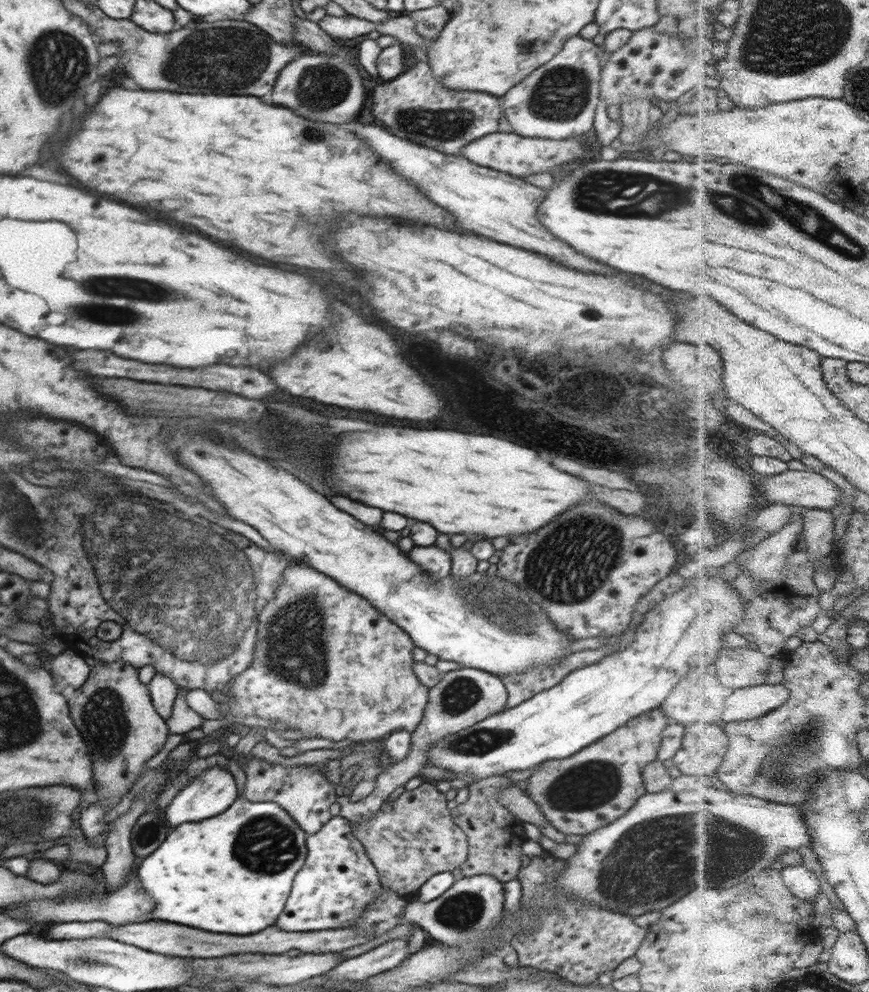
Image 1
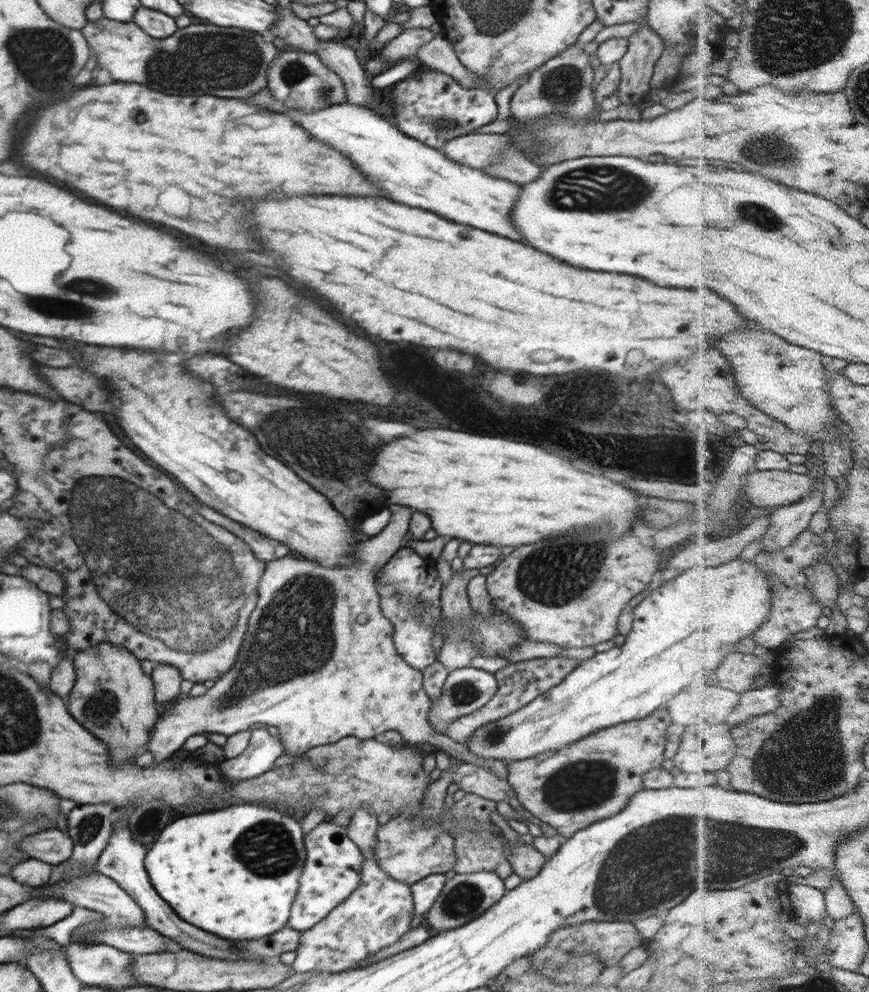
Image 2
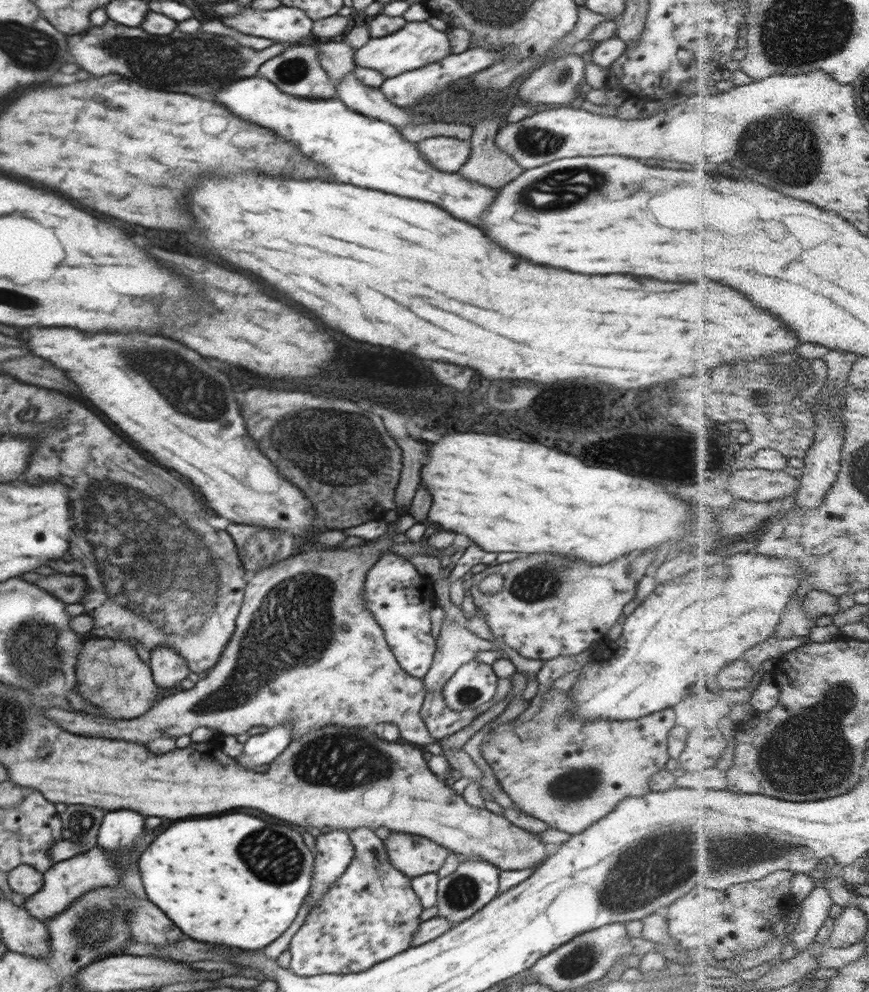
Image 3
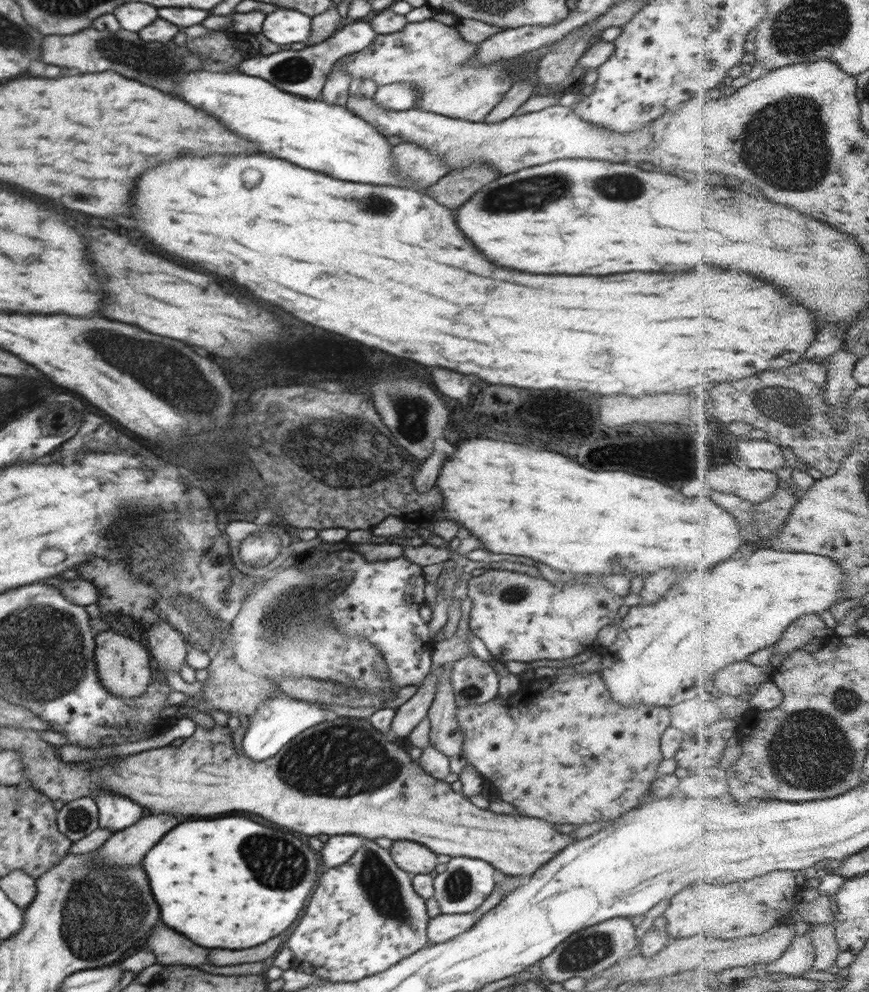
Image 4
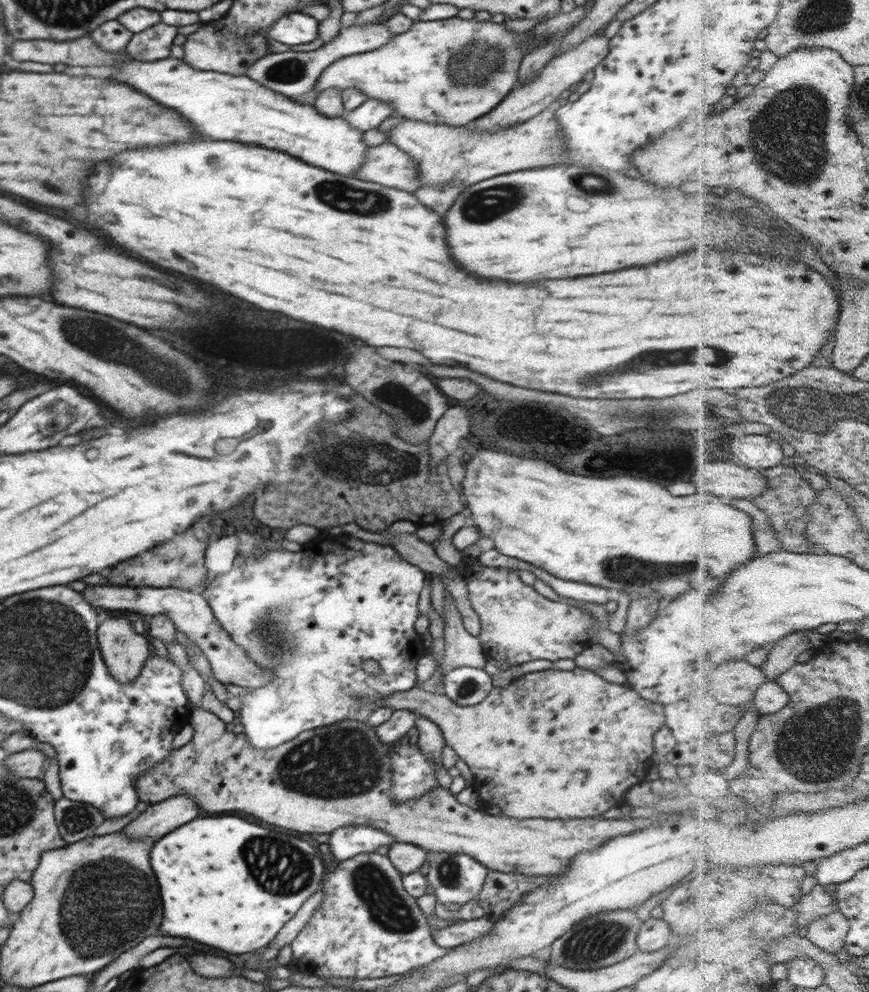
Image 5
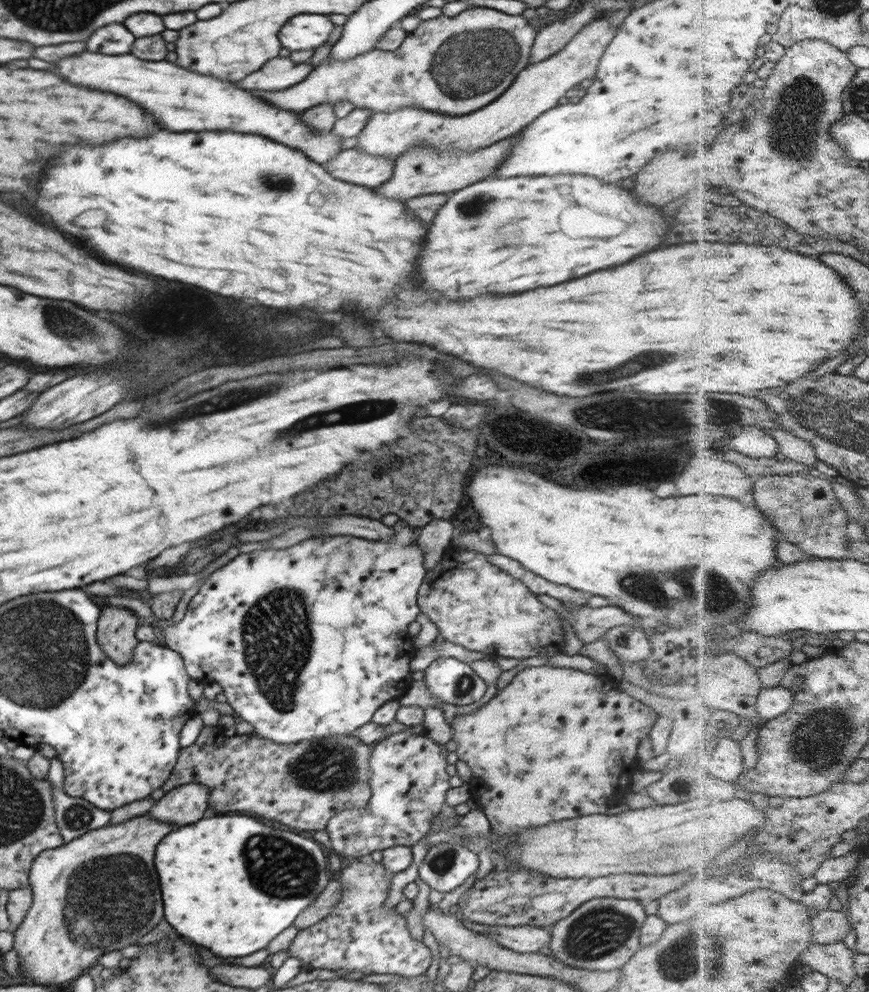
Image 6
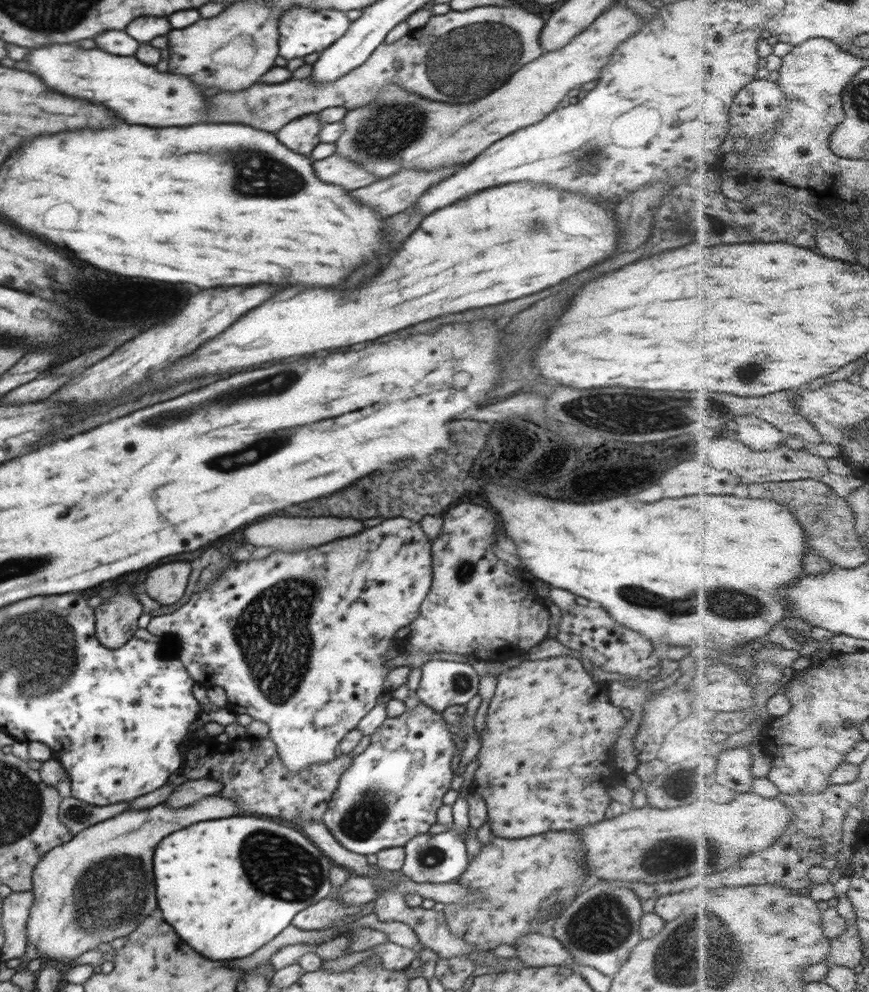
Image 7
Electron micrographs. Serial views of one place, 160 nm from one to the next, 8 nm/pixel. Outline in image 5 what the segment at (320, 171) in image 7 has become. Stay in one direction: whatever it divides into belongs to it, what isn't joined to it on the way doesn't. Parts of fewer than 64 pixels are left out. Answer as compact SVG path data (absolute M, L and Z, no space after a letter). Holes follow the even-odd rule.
M385 142L368 147L365 156L354 178L411 193L420 188L417 164L395 144Z

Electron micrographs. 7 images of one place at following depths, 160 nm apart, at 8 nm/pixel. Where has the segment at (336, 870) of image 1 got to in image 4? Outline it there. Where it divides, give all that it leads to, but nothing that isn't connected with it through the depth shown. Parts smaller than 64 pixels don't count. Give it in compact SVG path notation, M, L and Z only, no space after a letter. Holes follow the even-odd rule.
M353 835L330 836L322 847L322 863L324 868L336 868L351 860L351 856L367 841L368 838Z

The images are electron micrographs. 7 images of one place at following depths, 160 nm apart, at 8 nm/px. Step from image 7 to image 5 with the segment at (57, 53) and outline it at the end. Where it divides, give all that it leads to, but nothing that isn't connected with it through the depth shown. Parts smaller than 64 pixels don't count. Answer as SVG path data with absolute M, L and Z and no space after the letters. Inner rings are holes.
M174 58L156 62L128 60L112 68L112 78L126 82L166 108L174 108L192 122L198 132L230 132L230 140L285 152L304 163L342 176L352 177L366 160L368 146L362 141L364 132L354 128L348 120L324 116L309 103L292 102L256 84L248 74L228 76L220 72L200 72Z

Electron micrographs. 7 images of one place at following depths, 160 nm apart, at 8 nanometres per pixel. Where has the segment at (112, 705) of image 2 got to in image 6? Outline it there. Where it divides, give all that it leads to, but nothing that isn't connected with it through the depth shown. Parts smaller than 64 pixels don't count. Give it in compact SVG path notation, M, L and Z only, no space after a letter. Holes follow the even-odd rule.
M108 607L101 610L97 623L97 642L106 656L124 667L136 656L140 642L135 634L138 617L128 608Z

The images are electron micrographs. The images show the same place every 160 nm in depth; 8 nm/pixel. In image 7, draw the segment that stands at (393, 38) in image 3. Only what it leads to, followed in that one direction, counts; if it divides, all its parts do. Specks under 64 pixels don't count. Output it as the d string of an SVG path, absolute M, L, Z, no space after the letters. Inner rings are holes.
M480 5L479 7L474 7L462 12L450 10L443 15L433 14L429 18L429 21L422 28L409 30L408 34L406 36L403 36L403 38L396 43L380 44L380 46L376 47L376 50L374 50L374 52L372 52L372 54L367 58L367 61L364 62L364 64L361 64L358 68L351 70L348 74L345 74L342 78L339 78L334 82L313 82L311 78L301 80L292 78L289 81L280 84L262 84L258 82L256 84L253 84L250 88L248 88L248 90L244 90L244 92L222 92L222 94L216 94L216 96L208 98L208 120L210 120L210 122L238 122L238 124L244 124L248 127L264 130L270 133L277 133L286 124L292 122L292 120L307 114L320 112L322 110L325 110L326 108L342 106L343 108L346 108L348 110L354 108L362 108L362 106L368 106L368 104L372 104L372 101L378 100L379 90L384 85L390 83L399 84L399 87L402 87L407 91L416 93L418 94L418 96L426 98L426 100L440 100L440 102L450 102L453 104L469 103L488 95L489 93L493 92L494 89L500 88L500 86L502 86L502 84L504 84L504 82L509 79L509 76L512 76L519 68L522 68L524 64L532 62L535 58L538 58L544 53L544 50L540 46L539 41L540 33L542 32L544 25L545 20L542 20L542 18L538 18L536 14L532 14L532 12L528 12L528 10L520 8L520 6L510 5ZM450 84L452 84L452 98L450 98L450 100L446 100L446 96L448 96L448 92L446 92L446 90L450 90L450 88L448 88Z

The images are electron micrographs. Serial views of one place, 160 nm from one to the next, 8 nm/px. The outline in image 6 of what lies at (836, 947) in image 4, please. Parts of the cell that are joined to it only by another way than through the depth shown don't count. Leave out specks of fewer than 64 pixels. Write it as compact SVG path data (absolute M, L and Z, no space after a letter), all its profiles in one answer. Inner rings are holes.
M823 910L814 918L815 940L820 944L834 944L852 932L852 922L846 912Z

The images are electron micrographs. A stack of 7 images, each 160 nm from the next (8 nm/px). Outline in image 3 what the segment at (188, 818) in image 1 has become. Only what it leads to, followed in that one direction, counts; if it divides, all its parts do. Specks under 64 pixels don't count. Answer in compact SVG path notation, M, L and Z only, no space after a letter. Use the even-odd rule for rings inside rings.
M292 724L268 728L266 733L254 734L244 744L244 750L235 759L245 770L270 764L292 741Z

